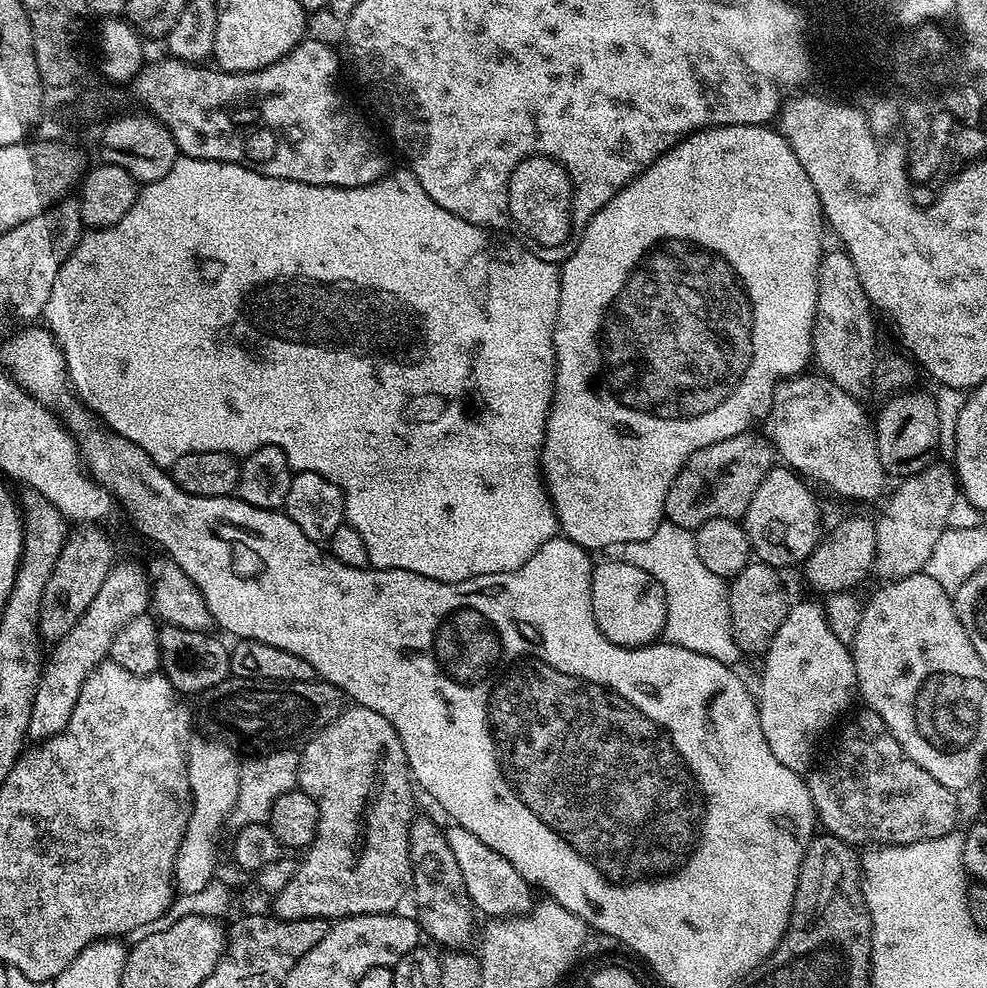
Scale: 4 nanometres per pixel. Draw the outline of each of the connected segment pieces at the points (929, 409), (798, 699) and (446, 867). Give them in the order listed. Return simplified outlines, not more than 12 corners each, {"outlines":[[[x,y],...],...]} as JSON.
{"outlines":[[[924,392],[889,395],[875,417],[889,477],[927,468],[937,447],[937,401]],[[791,605],[765,649],[760,725],[805,773],[856,696],[825,607]],[[445,829],[408,831],[421,933],[452,950],[474,909]]]}

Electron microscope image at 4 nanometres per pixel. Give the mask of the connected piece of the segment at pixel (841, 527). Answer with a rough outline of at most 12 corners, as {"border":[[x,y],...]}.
{"border":[[848,516],[802,565],[816,592],[851,589],[876,563],[876,526]]}

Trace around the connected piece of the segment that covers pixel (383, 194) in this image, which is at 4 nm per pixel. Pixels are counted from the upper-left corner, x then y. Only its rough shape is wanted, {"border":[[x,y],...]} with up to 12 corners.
{"border":[[181,155],[43,323],[155,464],[278,446],[374,568],[558,532],[560,268]]}

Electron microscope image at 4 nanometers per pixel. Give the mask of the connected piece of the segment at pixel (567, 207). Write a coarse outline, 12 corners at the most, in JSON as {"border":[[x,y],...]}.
{"border":[[528,156],[508,183],[508,213],[539,247],[572,234],[572,180]]}

